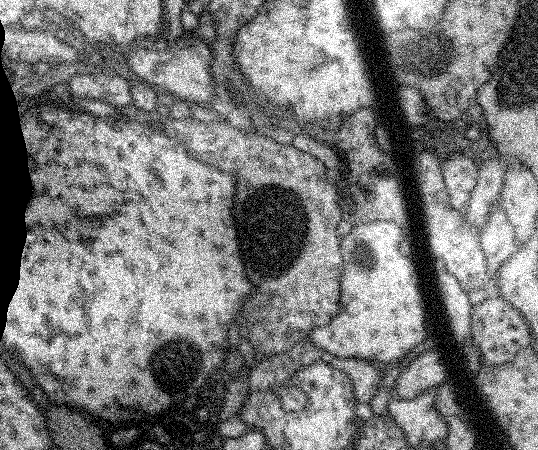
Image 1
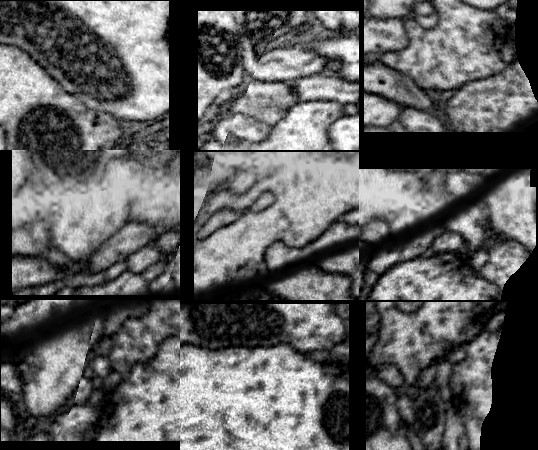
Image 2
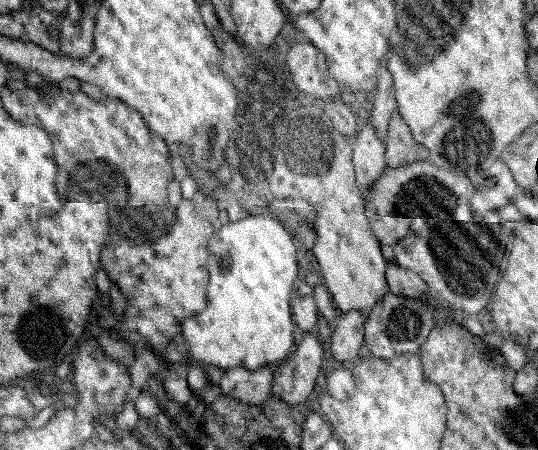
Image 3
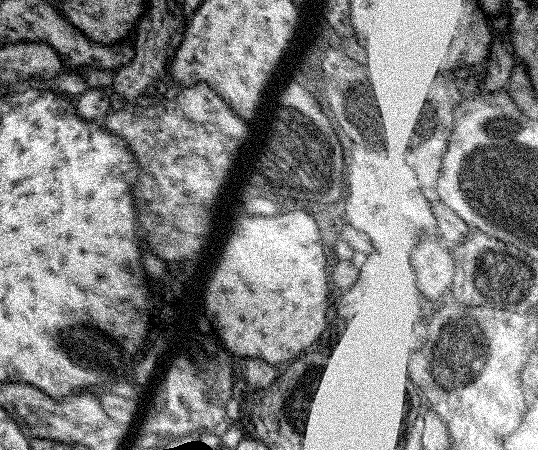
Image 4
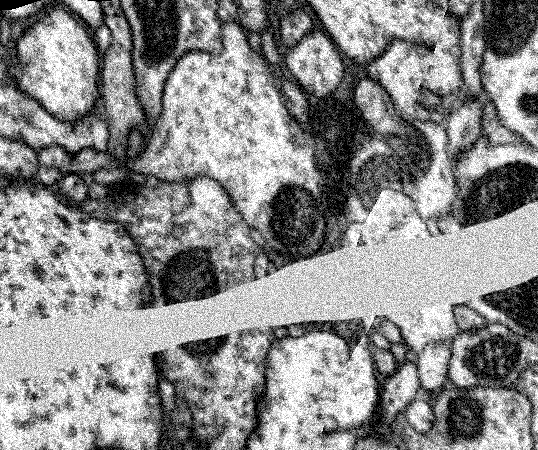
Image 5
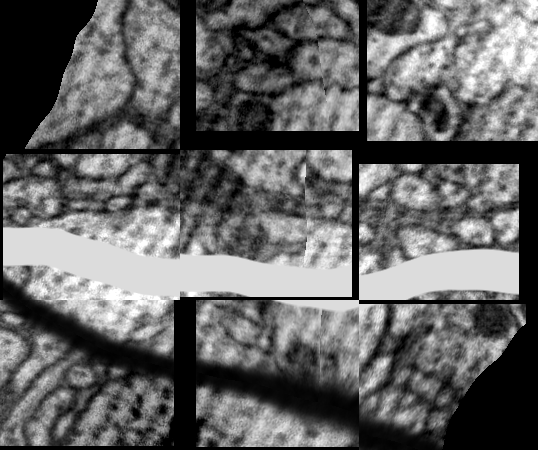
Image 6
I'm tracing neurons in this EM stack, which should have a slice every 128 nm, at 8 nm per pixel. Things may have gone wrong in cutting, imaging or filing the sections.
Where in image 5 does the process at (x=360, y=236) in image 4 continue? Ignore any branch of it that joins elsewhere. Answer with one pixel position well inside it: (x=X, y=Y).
(x=391, y=332)

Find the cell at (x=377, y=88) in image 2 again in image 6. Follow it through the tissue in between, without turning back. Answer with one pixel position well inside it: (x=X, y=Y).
(x=432, y=64)

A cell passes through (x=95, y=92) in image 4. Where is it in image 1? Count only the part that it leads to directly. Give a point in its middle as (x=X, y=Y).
(x=144, y=97)

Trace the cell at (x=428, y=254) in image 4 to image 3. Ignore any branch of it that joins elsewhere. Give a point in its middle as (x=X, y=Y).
(x=346, y=344)

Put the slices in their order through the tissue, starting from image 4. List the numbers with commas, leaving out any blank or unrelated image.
4, 5, 3, 6, 1, 2

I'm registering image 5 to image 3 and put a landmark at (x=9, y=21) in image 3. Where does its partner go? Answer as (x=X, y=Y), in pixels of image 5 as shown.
(x=78, y=125)

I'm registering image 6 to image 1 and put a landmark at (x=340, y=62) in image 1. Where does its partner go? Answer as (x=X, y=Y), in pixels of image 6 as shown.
(x=99, y=289)

